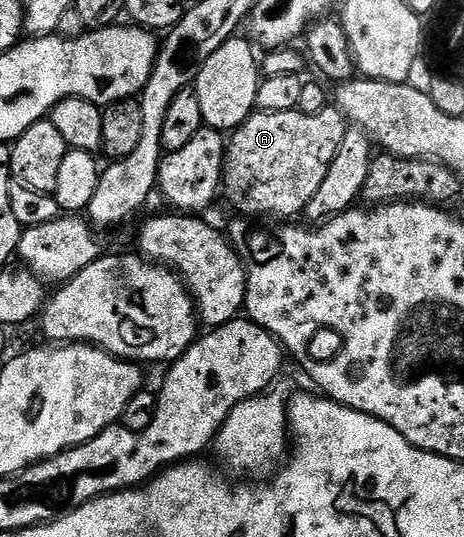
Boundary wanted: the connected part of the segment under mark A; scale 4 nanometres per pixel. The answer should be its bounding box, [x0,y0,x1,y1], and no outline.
[225,106,347,217]

